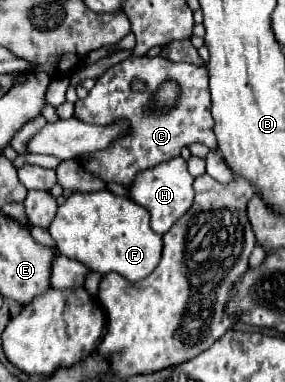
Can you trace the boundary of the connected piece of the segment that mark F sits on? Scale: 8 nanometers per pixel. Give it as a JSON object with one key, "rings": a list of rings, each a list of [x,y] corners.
{"rings":[[[109,190],[71,194],[71,198],[67,198],[65,204],[59,206],[59,210],[49,226],[49,234],[53,236],[59,254],[63,254],[71,260],[83,262],[91,272],[99,272],[101,276],[109,274],[109,272],[117,272],[123,278],[127,278],[129,282],[141,282],[155,270],[155,266],[161,260],[161,236],[151,230],[149,212],[143,206],[135,204],[133,200],[115,196]]]}

